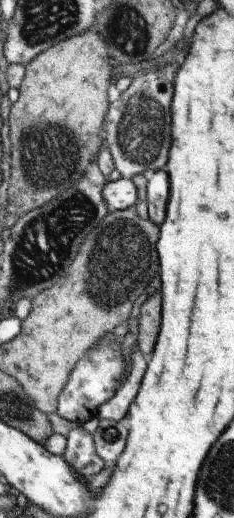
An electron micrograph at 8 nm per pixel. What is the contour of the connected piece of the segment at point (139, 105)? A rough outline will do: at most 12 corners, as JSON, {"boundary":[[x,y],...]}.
{"boundary":[[139,74],[102,126],[130,179],[166,164],[172,75]]}

